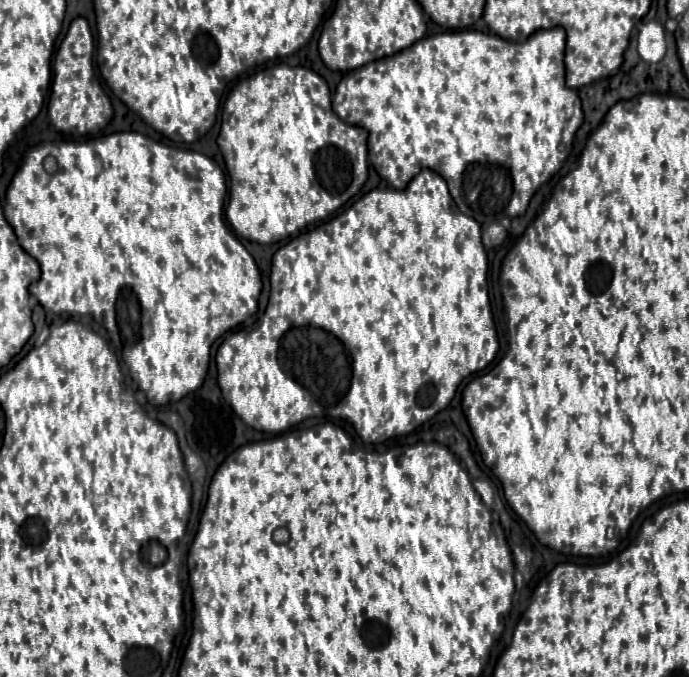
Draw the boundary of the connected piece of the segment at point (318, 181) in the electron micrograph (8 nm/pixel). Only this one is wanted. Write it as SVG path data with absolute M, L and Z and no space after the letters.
M278 64L278 66L270 66L264 68L260 72L254 72L248 78L242 78L228 94L224 108L222 108L222 122L220 122L220 134L218 134L218 148L224 154L226 160L226 168L228 168L228 176L230 176L230 202L226 208L226 218L230 222L230 226L234 228L236 234L240 234L242 238L260 242L260 244L274 244L278 240L290 238L302 230L306 230L308 226L326 220L330 214L334 214L340 206L344 206L350 198L354 198L362 184L366 182L368 176L368 146L366 146L366 130L362 130L362 126L350 126L346 122L342 122L338 118L338 114L334 114L332 104L330 104L330 90L328 84L322 76L318 76L316 72L304 68L304 66L296 66L290 68L286 64Z

